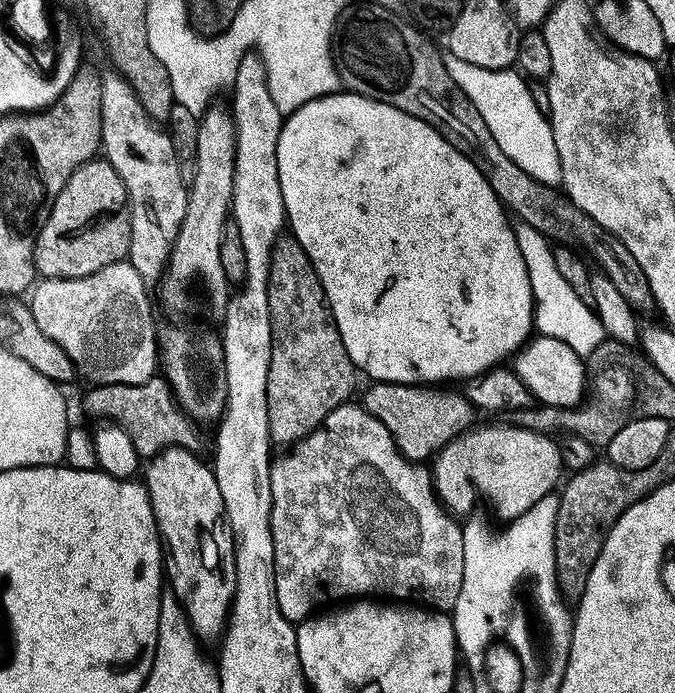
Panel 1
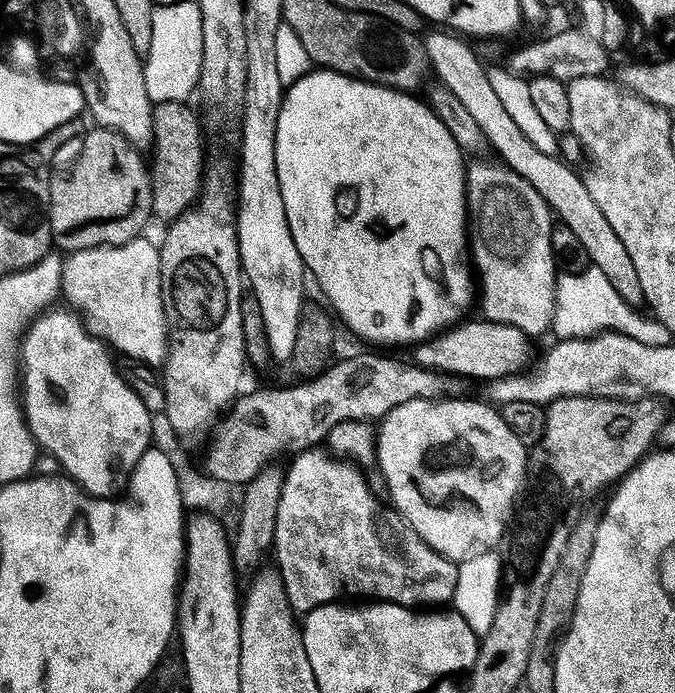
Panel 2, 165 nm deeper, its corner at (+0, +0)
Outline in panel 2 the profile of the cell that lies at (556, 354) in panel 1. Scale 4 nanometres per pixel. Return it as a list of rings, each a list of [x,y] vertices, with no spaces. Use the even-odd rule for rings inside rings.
[[[483,318],[467,320],[449,326],[427,340],[421,340],[411,349],[411,359],[423,368],[433,368],[435,372],[446,372],[458,378],[469,376],[470,379],[481,382],[509,376],[525,367],[530,340],[522,330]]]

